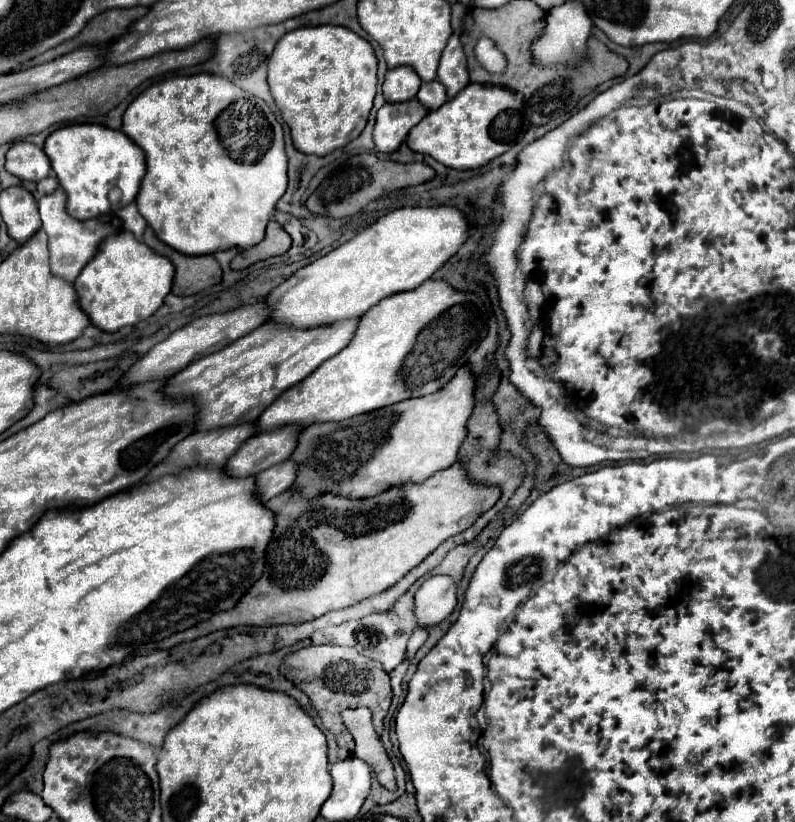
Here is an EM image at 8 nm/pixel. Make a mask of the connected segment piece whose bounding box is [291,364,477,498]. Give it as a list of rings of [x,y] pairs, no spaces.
[[[467,364],[457,372],[457,376],[453,376],[453,380],[449,380],[449,384],[445,384],[445,388],[429,396],[409,398],[389,408],[359,414],[341,422],[321,422],[307,426],[307,432],[299,436],[299,444],[291,456],[299,464],[295,486],[303,496],[313,496],[317,492],[333,492],[353,498],[369,498],[381,494],[391,486],[399,486],[405,482],[421,482],[433,472],[449,468],[457,460],[459,448],[467,438],[467,422],[473,414],[475,404],[475,386],[477,380]]]

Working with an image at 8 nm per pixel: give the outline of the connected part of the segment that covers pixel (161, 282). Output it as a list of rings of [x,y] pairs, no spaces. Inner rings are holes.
[[[123,230],[107,236],[99,244],[93,260],[89,260],[89,264],[81,270],[73,286],[91,324],[105,332],[117,332],[123,326],[135,326],[137,322],[149,318],[169,294],[171,280],[173,264],[169,258],[155,254],[147,244]]]

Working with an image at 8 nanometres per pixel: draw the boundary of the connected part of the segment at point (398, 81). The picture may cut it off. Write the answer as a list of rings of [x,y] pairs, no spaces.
[[[409,66],[393,68],[385,74],[383,96],[387,102],[405,102],[417,94],[419,86],[421,78],[417,76],[417,72],[413,72],[413,68]]]

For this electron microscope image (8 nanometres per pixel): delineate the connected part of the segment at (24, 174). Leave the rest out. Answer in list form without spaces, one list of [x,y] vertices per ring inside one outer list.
[[[15,142],[7,152],[5,168],[21,180],[39,182],[49,174],[51,164],[43,148],[31,142]]]

